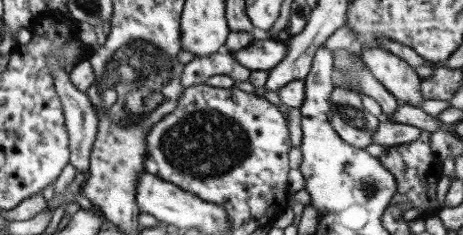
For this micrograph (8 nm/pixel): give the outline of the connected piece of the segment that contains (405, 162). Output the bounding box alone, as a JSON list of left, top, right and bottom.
[378,129,443,219]

